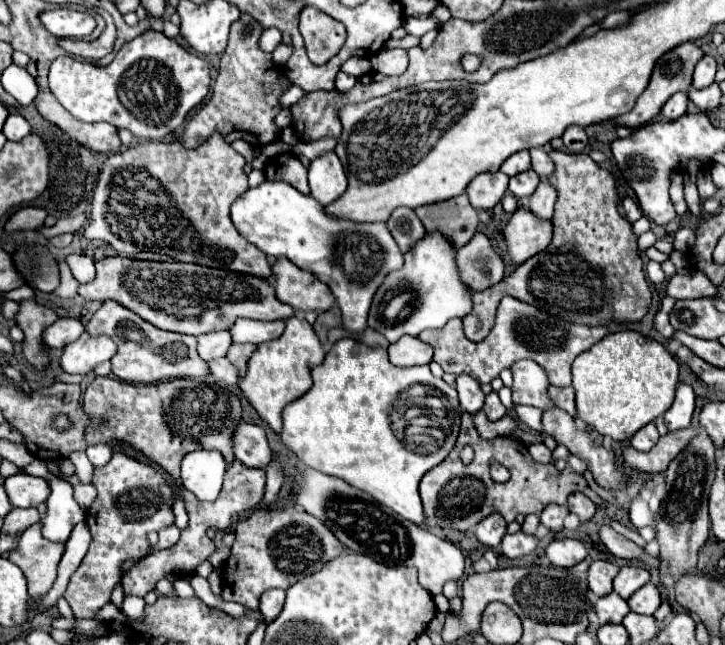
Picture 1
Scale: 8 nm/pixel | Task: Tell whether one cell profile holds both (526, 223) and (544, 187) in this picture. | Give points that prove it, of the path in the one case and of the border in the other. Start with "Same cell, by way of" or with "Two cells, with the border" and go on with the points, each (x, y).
Two cells, with the border (523, 204), (534, 216), (537, 216), (539, 217), (539, 219), (542, 220), (552, 222)

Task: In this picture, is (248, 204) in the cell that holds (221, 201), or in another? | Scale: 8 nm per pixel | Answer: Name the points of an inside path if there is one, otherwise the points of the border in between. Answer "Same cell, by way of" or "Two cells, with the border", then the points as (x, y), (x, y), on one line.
Two cells, with the border (250, 188), (231, 205), (230, 216), (237, 231), (249, 243), (261, 249), (268, 256)

